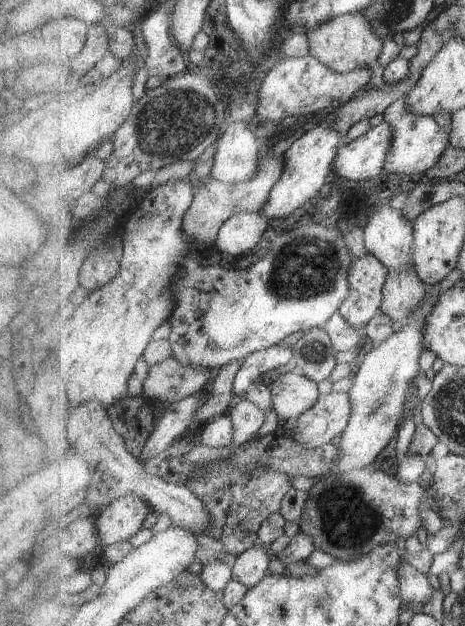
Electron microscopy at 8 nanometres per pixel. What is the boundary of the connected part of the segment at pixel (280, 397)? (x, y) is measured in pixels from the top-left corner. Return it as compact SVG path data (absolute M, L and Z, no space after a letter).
M292 372L281 374L270 384L274 411L292 423L320 400L317 382L309 375Z

